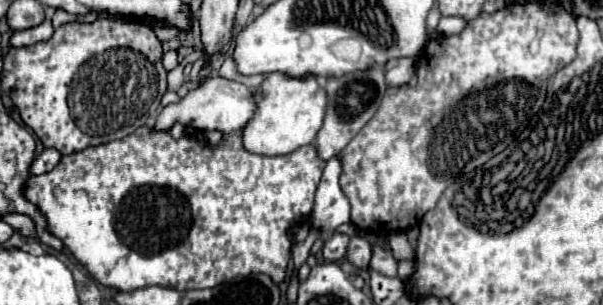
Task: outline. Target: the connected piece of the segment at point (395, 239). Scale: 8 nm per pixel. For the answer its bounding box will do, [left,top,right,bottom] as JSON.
[389,232,414,261]

